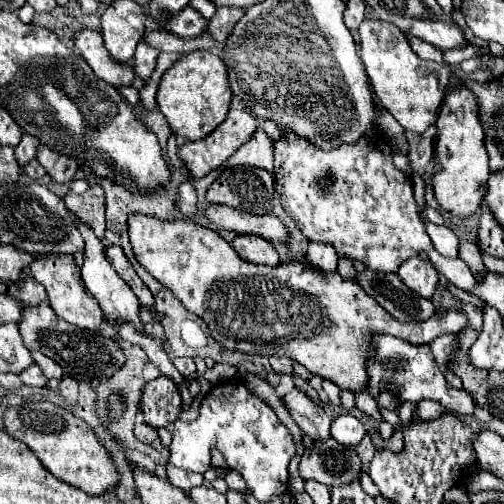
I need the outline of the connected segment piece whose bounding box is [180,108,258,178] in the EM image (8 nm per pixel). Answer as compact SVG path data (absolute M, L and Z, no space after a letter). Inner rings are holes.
M230 108L228 118L212 134L208 134L208 138L202 138L200 142L186 142L180 148L180 158L186 162L194 178L202 178L212 170L220 168L242 144L246 144L254 136L256 130L258 130L258 118L254 114L248 114L248 108L240 108L240 110Z

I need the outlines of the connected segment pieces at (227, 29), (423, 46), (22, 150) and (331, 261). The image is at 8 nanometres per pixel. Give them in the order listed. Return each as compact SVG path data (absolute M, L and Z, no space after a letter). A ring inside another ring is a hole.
M218 8L208 24L208 34L218 42L224 44L228 40L228 34L232 34L236 22L242 18L244 10L238 8Z
M408 36L408 42L410 42L412 50L414 50L420 58L432 60L432 62L442 62L442 50L434 48L432 44L428 44L428 42L420 40L420 38L410 38L410 36Z
M24 134L22 136L22 140L20 140L20 144L14 148L16 150L16 160L18 160L18 164L24 168L30 160L34 160L36 158L36 150L38 150L38 138L34 138L34 136L28 136L28 134Z
M310 242L308 246L306 260L310 266L316 266L318 270L324 270L324 272L336 270L336 264L338 264L338 256L328 244L314 244L314 242Z

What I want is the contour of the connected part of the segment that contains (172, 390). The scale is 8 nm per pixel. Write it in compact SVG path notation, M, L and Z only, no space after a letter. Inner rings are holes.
M158 376L156 380L144 386L144 420L154 426L162 428L176 422L182 414L182 398L180 388L172 378Z

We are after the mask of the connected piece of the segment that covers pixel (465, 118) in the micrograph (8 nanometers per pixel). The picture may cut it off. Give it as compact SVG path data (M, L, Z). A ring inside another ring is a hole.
M464 84L448 88L440 116L436 122L436 174L434 174L434 194L442 210L452 212L454 216L470 216L476 212L480 202L486 196L486 182L490 176L488 154L484 146L484 130L480 126L478 102L472 90L466 90Z

